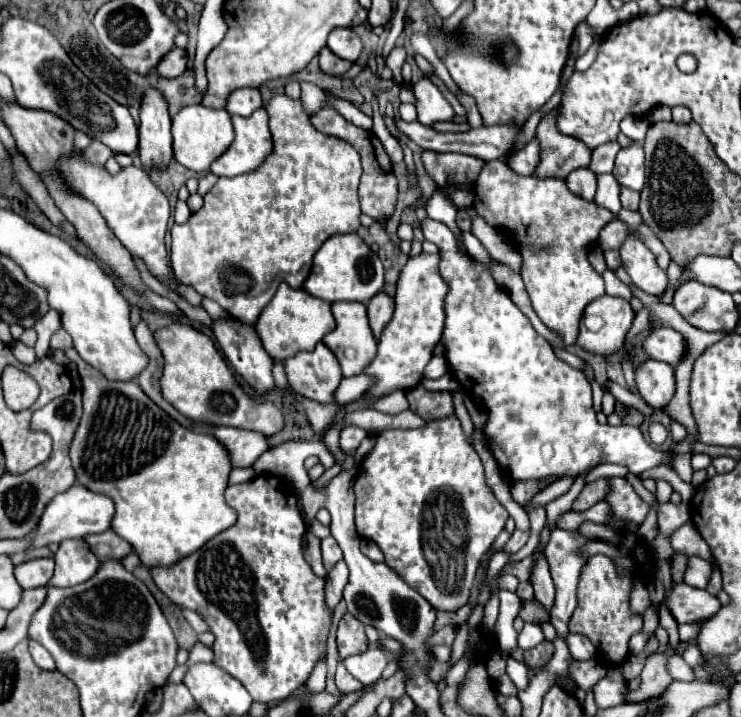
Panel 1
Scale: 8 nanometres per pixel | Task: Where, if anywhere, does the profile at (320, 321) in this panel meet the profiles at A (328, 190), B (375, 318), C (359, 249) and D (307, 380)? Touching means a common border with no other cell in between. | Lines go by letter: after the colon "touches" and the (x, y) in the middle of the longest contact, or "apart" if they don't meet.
A: touches (273, 296)
B: apart
C: touches (315, 296)
D: touches (301, 351)

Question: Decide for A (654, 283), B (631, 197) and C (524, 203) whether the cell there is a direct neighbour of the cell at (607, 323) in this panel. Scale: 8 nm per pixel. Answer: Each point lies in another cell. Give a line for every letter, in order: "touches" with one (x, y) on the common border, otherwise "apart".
A: apart
B: apart
C: touches (582, 315)

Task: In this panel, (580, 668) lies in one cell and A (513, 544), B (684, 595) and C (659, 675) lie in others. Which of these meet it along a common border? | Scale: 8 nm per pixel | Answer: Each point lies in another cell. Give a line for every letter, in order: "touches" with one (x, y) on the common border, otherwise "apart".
A: apart
B: apart
C: apart

